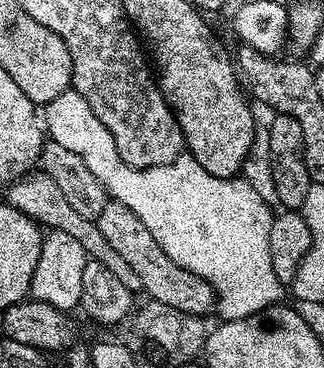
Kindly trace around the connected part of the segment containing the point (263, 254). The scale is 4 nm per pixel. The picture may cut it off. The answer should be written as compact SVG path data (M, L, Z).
M76 90L59 94L59 98L44 105L43 124L52 143L79 154L99 178L108 195L114 201L126 204L140 218L176 264L191 270L212 285L216 296L215 308L218 313L221 311L222 321L254 316L264 308L282 303L281 295L284 292L286 295L287 288L276 277L271 254L271 230L275 212L246 179L222 178L211 174L194 158L182 158L174 164L164 164L158 168L133 168L118 154L111 130L107 130L103 122L99 122L97 115L89 109L87 98L83 98L83 94Z

